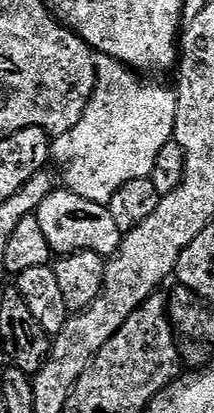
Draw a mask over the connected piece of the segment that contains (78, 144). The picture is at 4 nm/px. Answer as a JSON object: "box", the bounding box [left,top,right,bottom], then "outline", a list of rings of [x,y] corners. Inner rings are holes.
{"box":[52,56,178,206],"outline":[[[105,56],[97,59],[98,79],[94,85],[92,96],[84,108],[84,116],[68,132],[57,135],[52,142],[52,162],[62,169],[65,189],[76,196],[84,196],[84,200],[92,200],[101,206],[107,205],[112,196],[128,180],[140,180],[150,177],[156,164],[156,156],[160,156],[160,148],[171,142],[176,128],[176,104],[178,95],[173,89],[161,86],[158,82],[145,82],[130,67],[115,58]]]}

